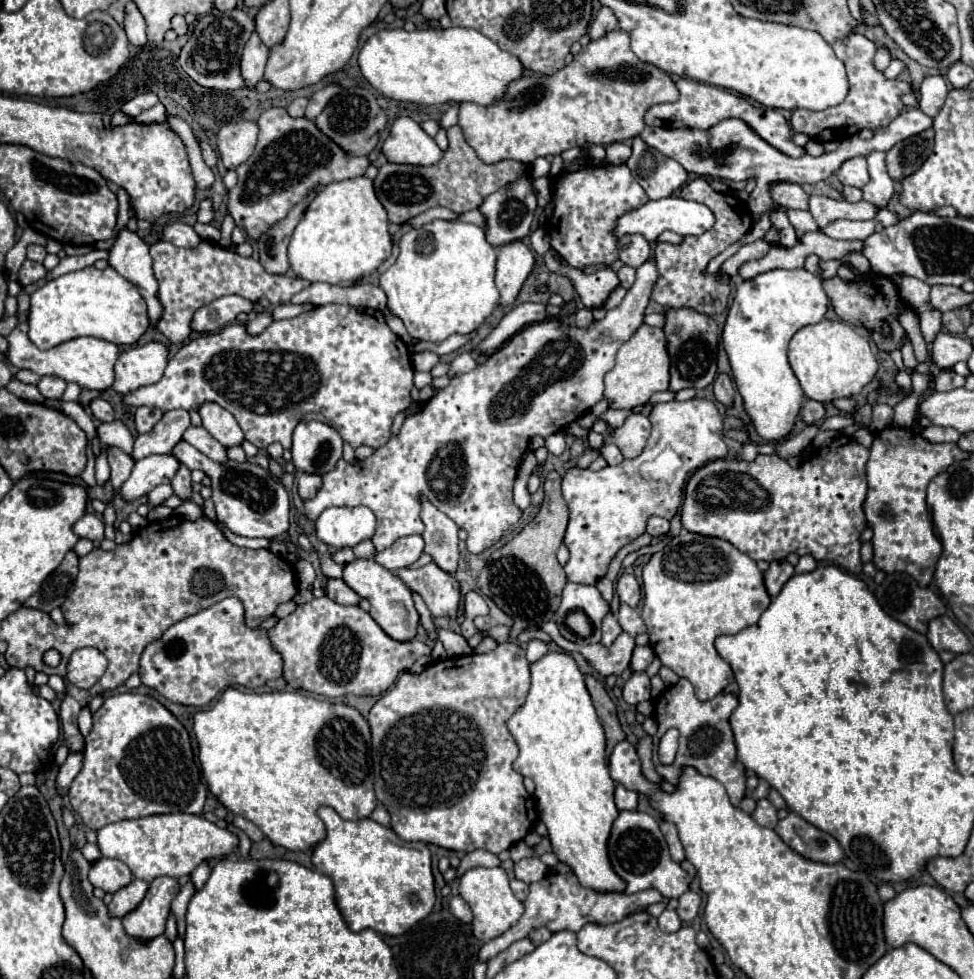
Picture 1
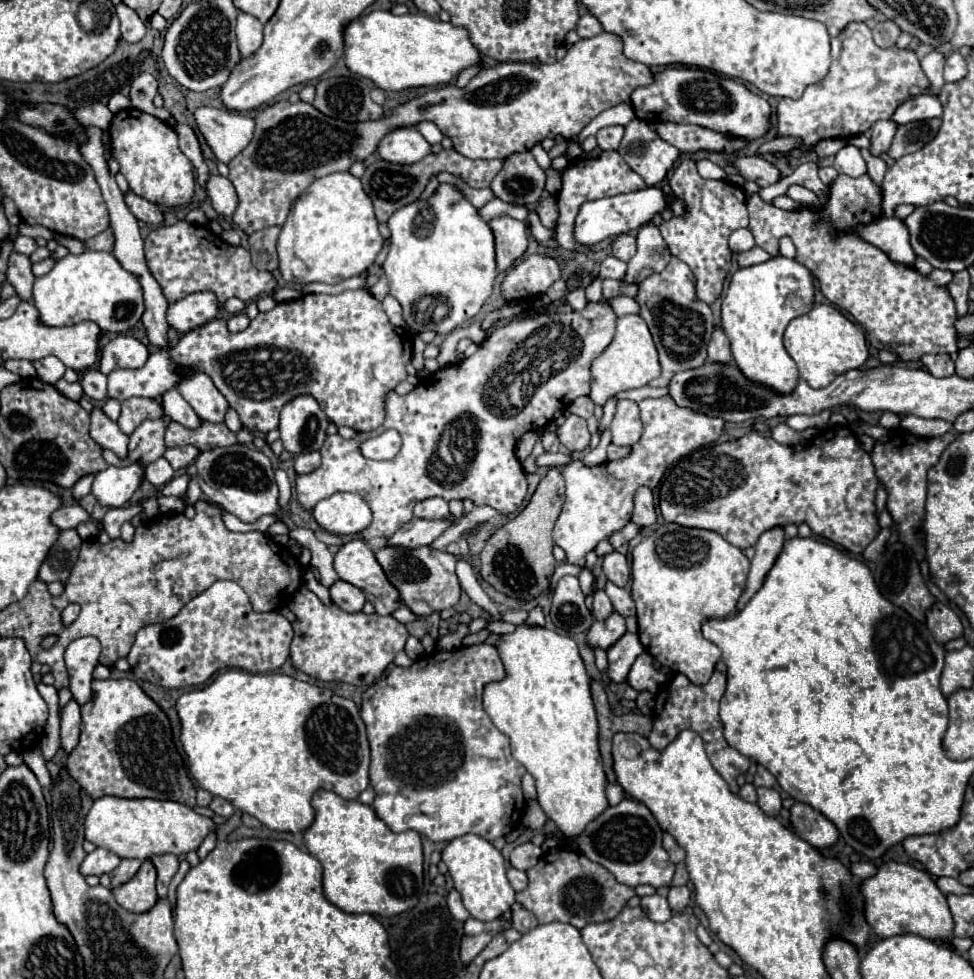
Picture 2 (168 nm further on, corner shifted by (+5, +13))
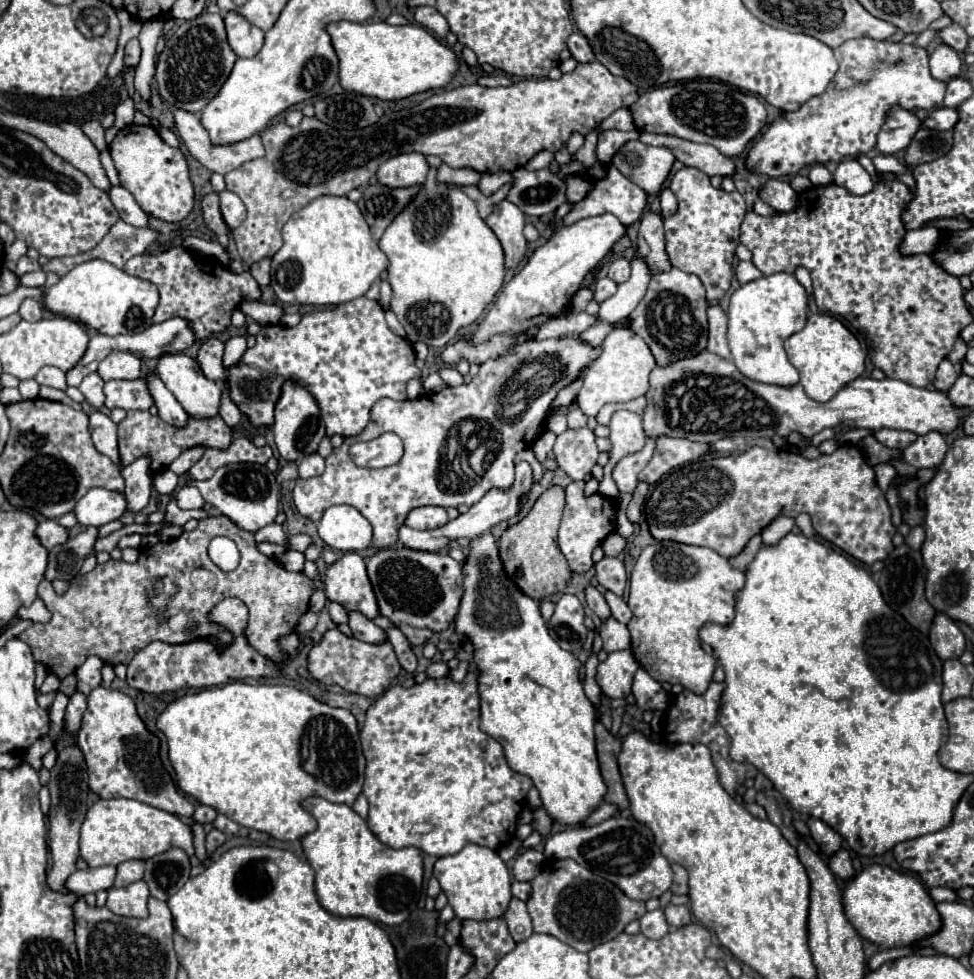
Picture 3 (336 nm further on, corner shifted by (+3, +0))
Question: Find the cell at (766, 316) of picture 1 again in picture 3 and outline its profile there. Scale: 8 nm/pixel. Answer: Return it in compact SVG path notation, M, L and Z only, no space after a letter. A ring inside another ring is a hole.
M785 272L763 276L735 290L727 312L729 316L727 340L737 370L755 382L765 382L773 386L799 384L799 372L789 364L783 340L805 326L807 306L809 294L793 274Z

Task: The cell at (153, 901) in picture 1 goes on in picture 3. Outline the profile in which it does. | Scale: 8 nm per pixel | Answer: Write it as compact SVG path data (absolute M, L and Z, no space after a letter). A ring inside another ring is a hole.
M143 880L133 882L125 888L109 888L107 890L107 908L119 916L133 916L133 918L147 918L147 900L149 888Z

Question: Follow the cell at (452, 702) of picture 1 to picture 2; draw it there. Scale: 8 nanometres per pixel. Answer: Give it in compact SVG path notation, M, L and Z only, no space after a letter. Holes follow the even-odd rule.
M473 645L467 649L459 649L453 653L443 653L443 651L435 651L431 655L423 655L421 659L417 659L411 667L403 669L403 667L393 667L383 679L379 679L377 683L373 683L365 693L363 693L363 701L361 701L361 719L367 727L367 737L369 737L369 745L371 745L371 767L369 767L369 781L371 787L375 789L375 803L373 803L373 811L377 813L379 819L385 821L385 825L393 831L393 833L401 833L407 829L413 829L421 835L425 835L431 841L451 841L455 837L467 835L467 833L475 833L481 835L487 841L493 841L501 835L505 835L521 817L523 809L525 809L525 799L521 793L521 777L525 775L525 767L521 763L517 763L511 757L509 751L509 737L505 733L501 733L493 721L485 715L483 711L483 685L487 685L487 681L499 681L505 677L505 669L501 663L501 657L497 653L497 649L493 645Z

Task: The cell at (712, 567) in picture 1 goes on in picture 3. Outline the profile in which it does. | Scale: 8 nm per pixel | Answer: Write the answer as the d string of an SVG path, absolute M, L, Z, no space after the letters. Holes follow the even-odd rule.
M669 540L647 546L637 558L629 582L633 618L627 628L637 662L657 682L681 684L695 694L703 694L711 684L717 658L701 648L699 630L707 622L729 624L733 620L733 594L741 586L745 586L745 574L711 548Z

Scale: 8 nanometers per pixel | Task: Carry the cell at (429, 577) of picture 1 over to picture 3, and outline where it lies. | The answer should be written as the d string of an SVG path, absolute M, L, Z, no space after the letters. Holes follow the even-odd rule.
M385 548L369 558L367 574L381 616L387 616L397 628L401 628L411 644L423 644L429 638L425 630L441 632L449 628L457 616L463 594L463 574L461 564L445 552Z

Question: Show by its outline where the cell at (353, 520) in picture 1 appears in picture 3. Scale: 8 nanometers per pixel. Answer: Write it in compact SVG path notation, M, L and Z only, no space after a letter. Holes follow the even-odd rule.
M331 506L319 522L321 540L341 552L359 552L371 544L373 528L353 506Z

